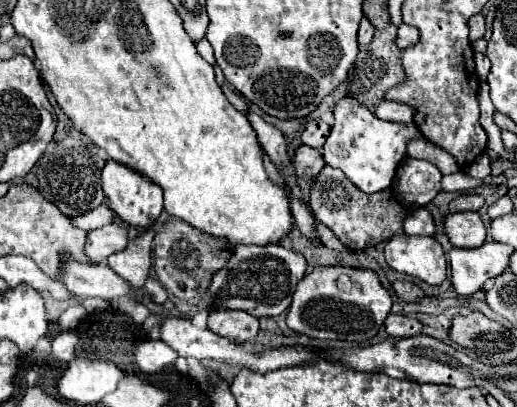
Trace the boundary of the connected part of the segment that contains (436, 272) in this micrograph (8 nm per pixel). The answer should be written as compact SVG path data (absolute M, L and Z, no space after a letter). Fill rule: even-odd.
M395 236L385 246L391 270L439 286L447 278L447 258L441 244L429 236Z

